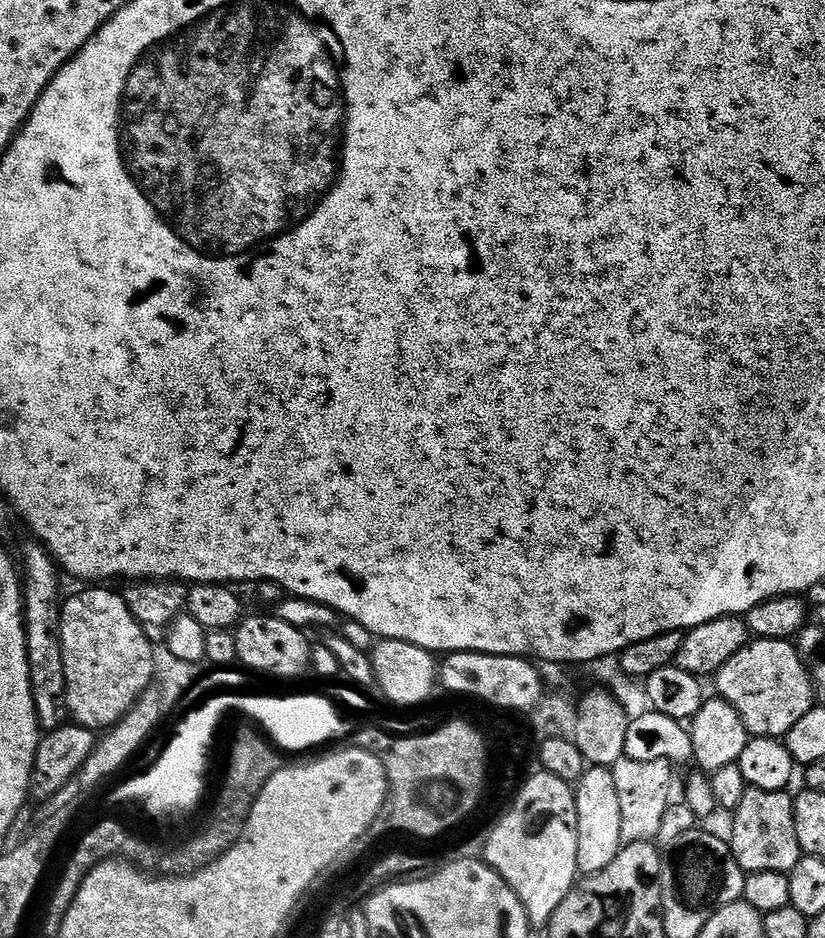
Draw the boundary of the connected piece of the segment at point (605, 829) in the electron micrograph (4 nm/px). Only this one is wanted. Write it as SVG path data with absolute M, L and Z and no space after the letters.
M589 767L578 781L575 793L579 828L577 871L589 876L604 870L622 850L622 809L609 767Z

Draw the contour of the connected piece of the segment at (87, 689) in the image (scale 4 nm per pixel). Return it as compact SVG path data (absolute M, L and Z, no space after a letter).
M90 586L72 598L68 597L61 605L60 614L60 645L62 646L62 660L64 673L66 674L67 694L65 696L65 707L69 717L79 726L95 732L107 731L104 724L104 672L116 672L118 674L118 684L112 684L110 700L112 700L112 712L116 714L118 708L120 713L118 718L114 718L114 725L135 705L145 691L153 687L156 676L156 666L154 664L153 641L148 640L149 633L130 614L126 602L122 601L122 606L104 606L104 586Z

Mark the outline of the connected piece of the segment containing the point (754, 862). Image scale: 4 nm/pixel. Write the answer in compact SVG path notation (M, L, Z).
M747 787L737 808L733 811L732 853L746 874L777 872L780 875L791 870L803 857L801 844L797 838L794 820L795 799L789 791L766 791L761 788Z

